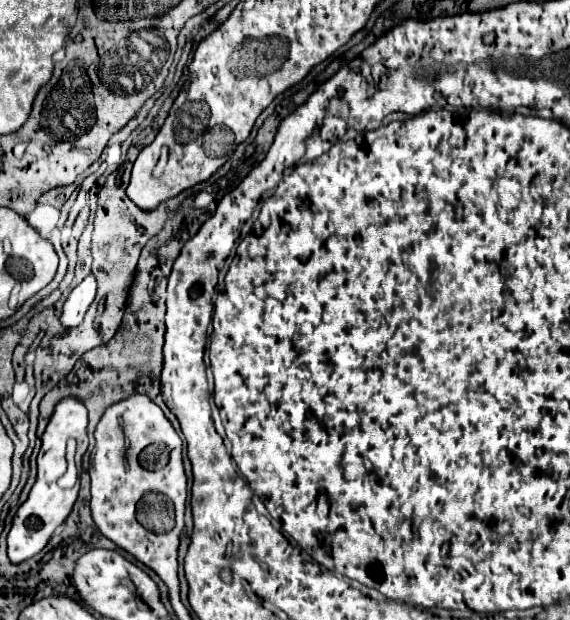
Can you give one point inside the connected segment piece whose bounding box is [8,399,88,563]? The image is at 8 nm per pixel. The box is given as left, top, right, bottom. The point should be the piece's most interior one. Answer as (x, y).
(47, 506)

